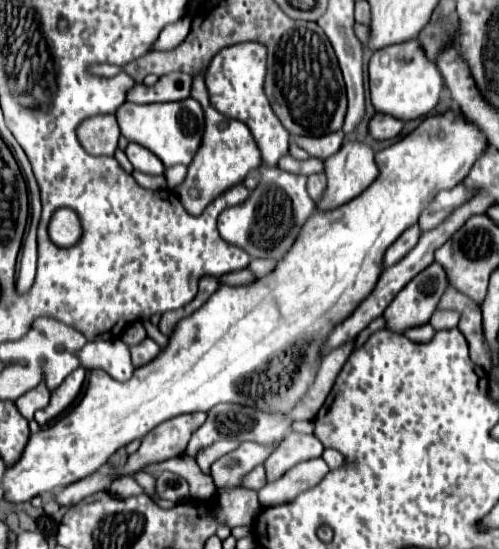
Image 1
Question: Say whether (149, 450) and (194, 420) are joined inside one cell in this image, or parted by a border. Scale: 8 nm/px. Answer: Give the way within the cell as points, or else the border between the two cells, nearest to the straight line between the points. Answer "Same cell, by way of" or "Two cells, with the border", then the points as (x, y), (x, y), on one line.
Same cell, by way of (173, 441)

